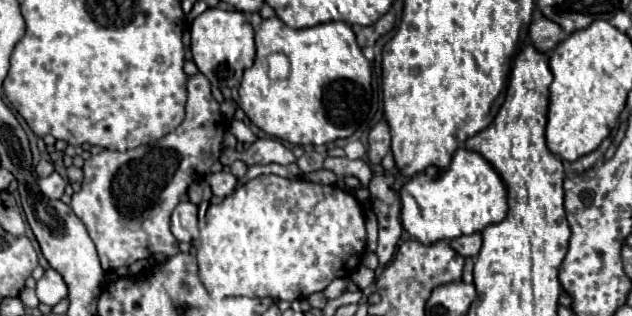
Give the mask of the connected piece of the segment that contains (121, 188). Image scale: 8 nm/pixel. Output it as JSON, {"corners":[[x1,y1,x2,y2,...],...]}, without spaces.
{"corners":[[202,73,188,77,186,119,172,133,154,145,128,151,102,151,84,163,82,189,72,195,72,211,86,225,104,271,128,267,154,253,176,255,178,241,170,231,170,215,180,203,190,183,210,173,222,153,226,121,218,101,210,93,210,83]]}

